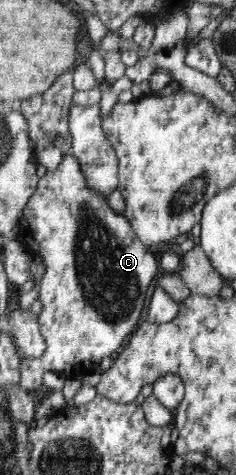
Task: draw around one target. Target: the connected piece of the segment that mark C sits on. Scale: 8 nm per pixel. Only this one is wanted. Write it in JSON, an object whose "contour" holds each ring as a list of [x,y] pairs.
{"contour":[[[69,154],[64,156],[55,169],[48,169],[38,180],[35,192],[23,208],[17,240],[33,255],[40,255],[45,265],[35,304],[41,308],[36,317],[39,331],[47,345],[42,358],[21,357],[21,387],[27,392],[35,393],[43,385],[42,376],[45,371],[71,378],[81,376],[88,367],[103,358],[114,358],[139,324],[141,312],[145,308],[145,292],[157,276],[157,260],[152,249],[139,240],[129,219],[124,214],[117,214],[107,204],[106,198],[87,186],[77,159]]]}

